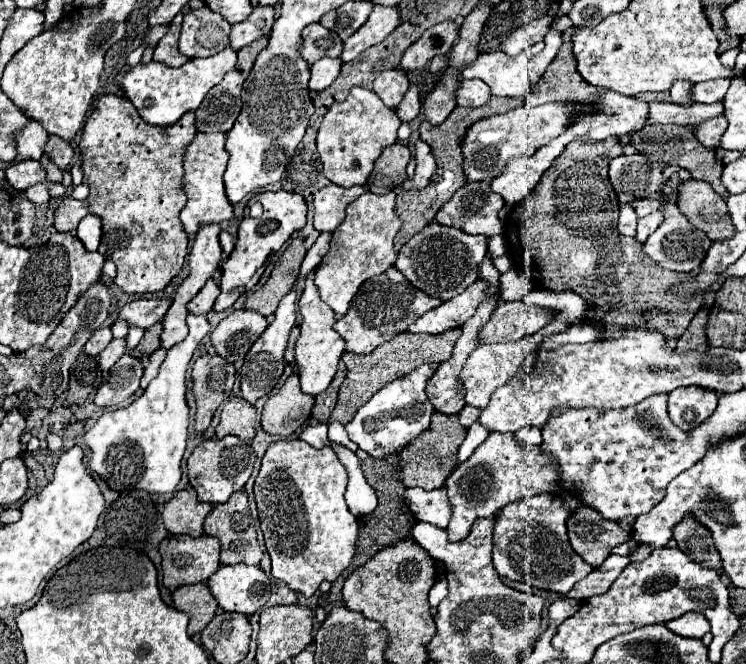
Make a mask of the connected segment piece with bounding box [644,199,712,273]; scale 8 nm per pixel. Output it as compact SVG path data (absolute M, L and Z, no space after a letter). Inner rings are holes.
M670 199L662 201L662 211L664 211L664 221L654 231L654 235L650 235L650 239L644 243L644 253L664 269L686 271L686 273L696 271L702 265L704 255L708 253L712 241L706 237L704 231L698 231L688 223L688 219L680 213L680 209L674 201L670 201Z

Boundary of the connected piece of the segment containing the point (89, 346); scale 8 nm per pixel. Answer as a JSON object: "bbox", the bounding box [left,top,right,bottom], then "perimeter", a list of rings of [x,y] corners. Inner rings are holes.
{"bbox":[84,327,112,355],"perimeter":[[[102,327],[102,329],[98,329],[98,331],[88,339],[88,343],[84,345],[84,353],[86,353],[86,355],[98,355],[110,341],[112,341],[110,327]]]}

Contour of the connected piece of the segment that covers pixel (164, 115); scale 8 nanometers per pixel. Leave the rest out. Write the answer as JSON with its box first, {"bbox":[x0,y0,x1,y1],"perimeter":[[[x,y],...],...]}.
{"bbox":[116,47,236,125],"perimeter":[[[226,47],[218,55],[206,57],[206,59],[190,59],[180,69],[166,67],[162,63],[138,63],[134,69],[122,69],[116,75],[116,83],[122,85],[126,97],[132,101],[132,105],[138,109],[140,117],[152,125],[170,125],[176,123],[186,111],[196,109],[204,95],[222,81],[222,77],[236,67],[236,51],[232,47]]]}

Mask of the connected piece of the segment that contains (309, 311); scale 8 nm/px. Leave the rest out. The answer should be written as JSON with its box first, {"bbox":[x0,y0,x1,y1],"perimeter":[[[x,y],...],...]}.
{"bbox":[296,271,344,395],"perimeter":[[[310,271],[310,275],[306,277],[306,287],[300,295],[298,307],[300,307],[300,313],[304,317],[302,325],[300,325],[302,333],[296,341],[296,365],[298,365],[300,385],[302,385],[304,393],[318,395],[328,387],[328,383],[332,381],[332,377],[338,369],[340,355],[344,353],[344,339],[332,329],[336,319],[334,319],[332,309],[320,301],[320,295],[318,295],[316,283],[314,283],[314,271]]]}

